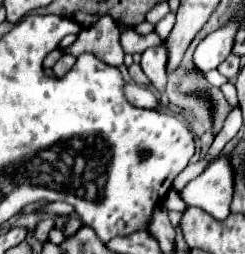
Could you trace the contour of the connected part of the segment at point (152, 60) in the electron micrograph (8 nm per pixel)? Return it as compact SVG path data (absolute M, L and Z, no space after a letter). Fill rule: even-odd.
M162 40L162 44L158 46L152 46L148 48L144 54L142 54L142 70L144 74L150 78L152 86L158 90L161 94L161 104L166 106L169 102L166 94L166 65L168 64L168 50L166 50L166 40Z

